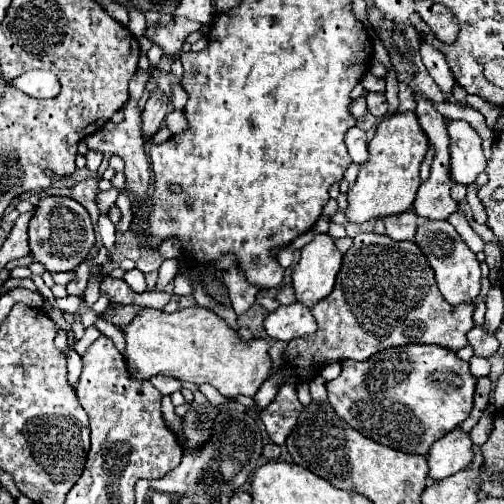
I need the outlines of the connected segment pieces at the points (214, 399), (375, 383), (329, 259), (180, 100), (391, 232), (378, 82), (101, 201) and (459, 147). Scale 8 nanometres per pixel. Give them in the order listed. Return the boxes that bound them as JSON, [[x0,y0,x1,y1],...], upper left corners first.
[[199,384,235,407],[326,344,476,456],[292,234,342,306],[171,85,188,110],[384,210,418,240],[362,72,384,92],[98,188,120,214],[448,120,486,186]]

